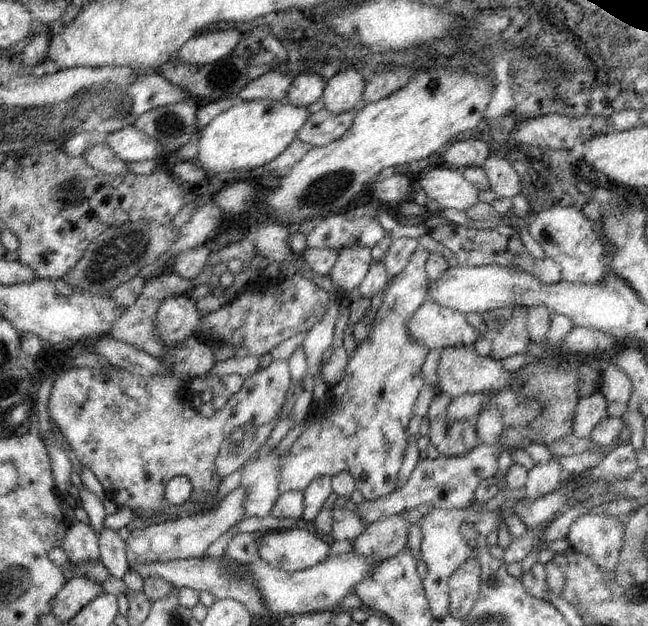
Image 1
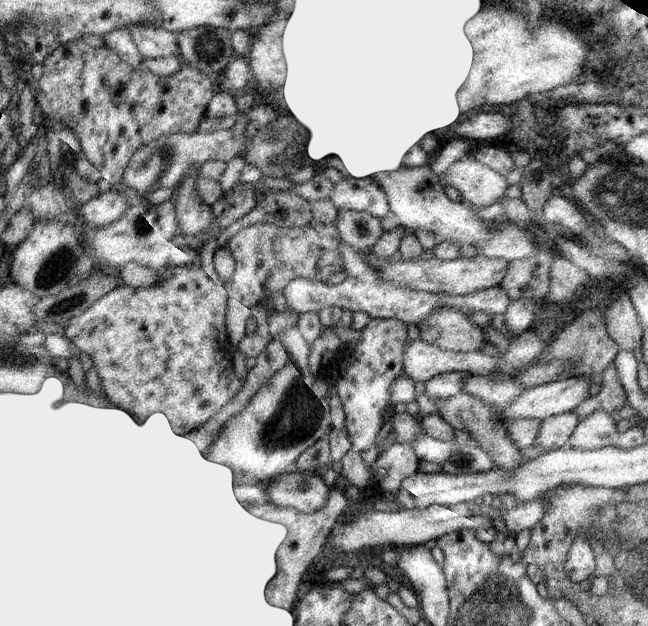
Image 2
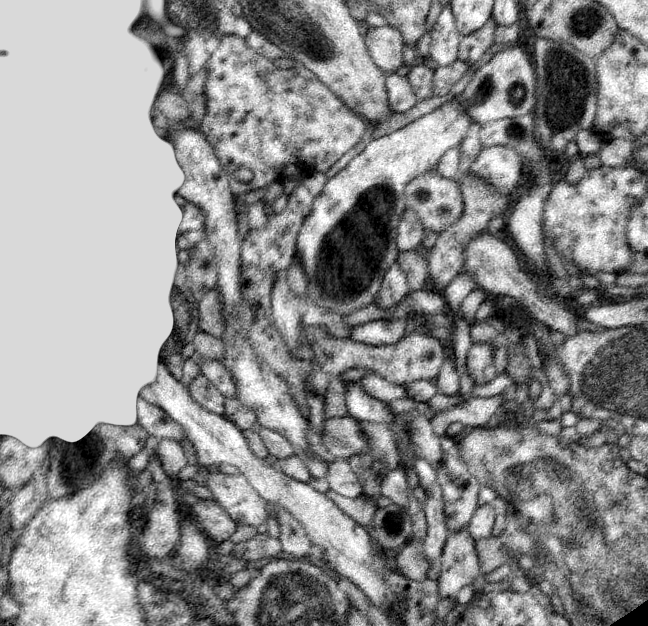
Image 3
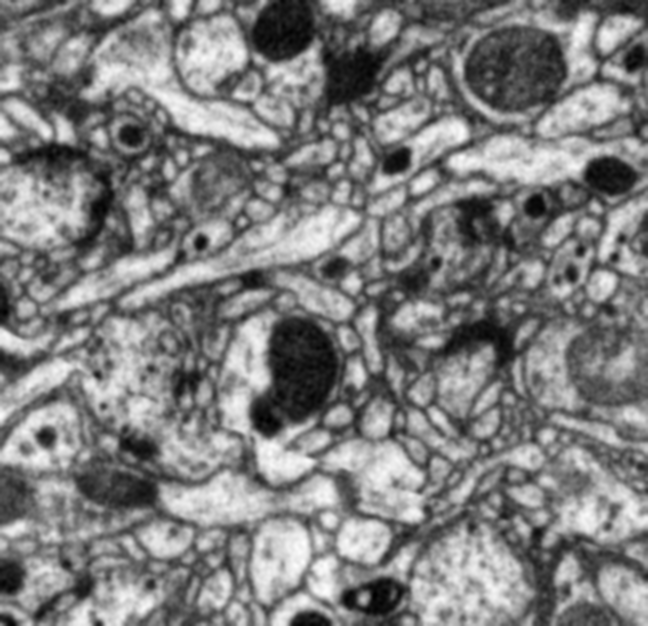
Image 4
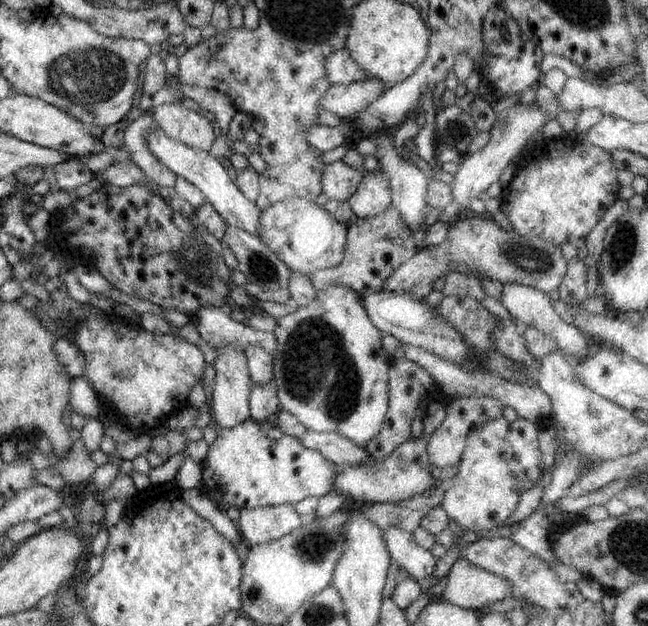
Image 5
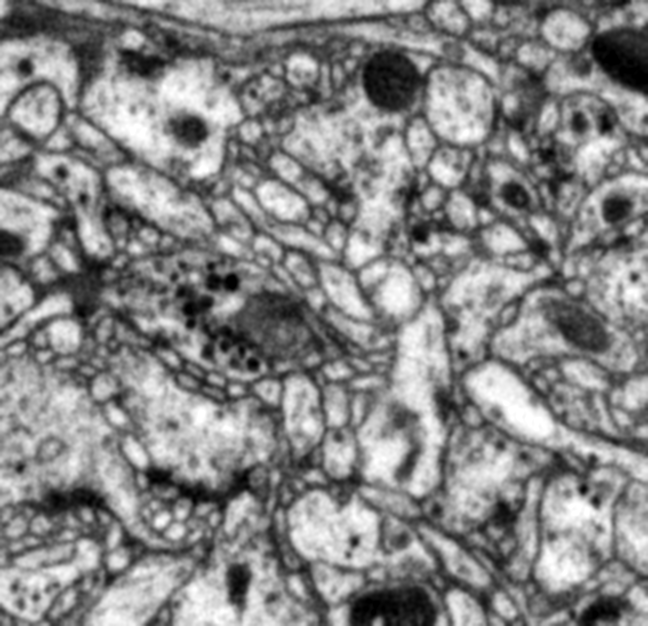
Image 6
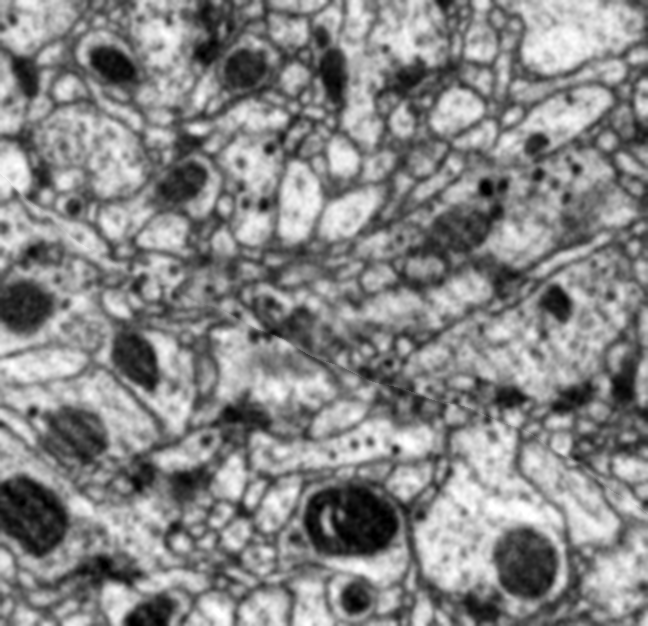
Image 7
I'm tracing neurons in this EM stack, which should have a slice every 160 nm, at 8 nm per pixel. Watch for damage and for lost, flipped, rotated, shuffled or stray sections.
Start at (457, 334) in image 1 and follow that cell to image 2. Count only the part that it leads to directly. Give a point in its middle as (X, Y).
(363, 290)

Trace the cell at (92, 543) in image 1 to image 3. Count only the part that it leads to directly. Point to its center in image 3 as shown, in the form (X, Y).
(385, 44)

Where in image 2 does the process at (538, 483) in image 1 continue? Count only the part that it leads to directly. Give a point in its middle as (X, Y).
(555, 431)

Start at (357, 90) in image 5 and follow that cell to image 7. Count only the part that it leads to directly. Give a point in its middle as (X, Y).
(293, 33)

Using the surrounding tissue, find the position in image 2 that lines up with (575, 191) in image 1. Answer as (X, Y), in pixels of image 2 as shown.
(590, 178)

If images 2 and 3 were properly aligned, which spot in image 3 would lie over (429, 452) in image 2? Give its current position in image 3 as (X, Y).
(486, 390)

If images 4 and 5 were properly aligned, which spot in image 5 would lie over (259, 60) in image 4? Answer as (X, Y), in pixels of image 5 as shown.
(342, 50)

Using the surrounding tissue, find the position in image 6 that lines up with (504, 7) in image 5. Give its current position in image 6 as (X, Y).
(595, 87)

